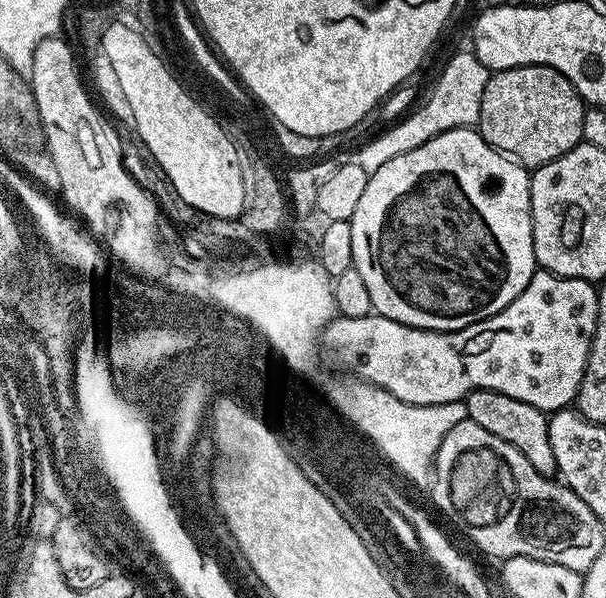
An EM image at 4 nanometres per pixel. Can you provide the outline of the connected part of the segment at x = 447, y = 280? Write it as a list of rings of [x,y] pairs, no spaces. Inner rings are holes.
[[[462,128],[445,131],[433,139],[420,144],[413,151],[405,151],[383,164],[378,171],[369,175],[363,196],[349,218],[351,224],[351,256],[353,268],[363,276],[367,287],[372,309],[382,314],[387,320],[395,320],[399,324],[414,326],[420,330],[462,330],[484,318],[499,313],[531,280],[537,266],[537,258],[533,255],[533,217],[529,203],[530,171],[519,162],[514,162],[508,154],[501,153],[494,146],[488,146],[480,132],[473,128]]]

